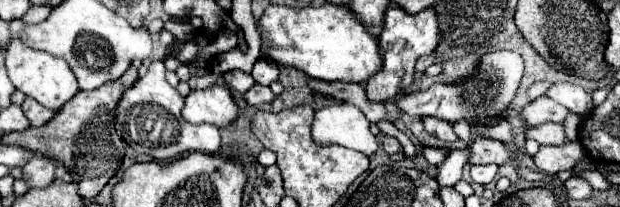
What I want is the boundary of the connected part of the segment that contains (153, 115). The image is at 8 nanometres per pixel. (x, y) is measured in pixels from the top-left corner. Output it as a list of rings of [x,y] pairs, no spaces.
[[[154,60],[148,68],[148,74],[140,78],[132,88],[128,88],[118,106],[116,120],[122,124],[124,142],[140,154],[148,154],[160,162],[172,162],[182,158],[184,154],[202,152],[216,156],[220,150],[220,132],[216,126],[200,124],[194,126],[180,116],[184,106],[184,98],[176,88],[166,82],[166,68],[162,60]]]

